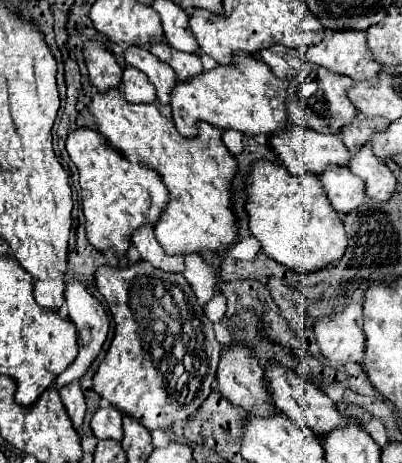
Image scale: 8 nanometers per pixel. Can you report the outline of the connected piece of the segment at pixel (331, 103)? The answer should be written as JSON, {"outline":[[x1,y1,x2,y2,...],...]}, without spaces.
{"outline":[[281,43,261,49,259,57,271,67,271,73,275,77,289,83,287,85,287,111,293,123,313,127,315,131,321,131,321,133,337,133,345,123,349,123,349,119,353,119,353,115,357,115,357,109,353,107,353,103,349,101,345,93,353,83,351,77,327,71,321,65,313,65,297,49,285,47]]}

